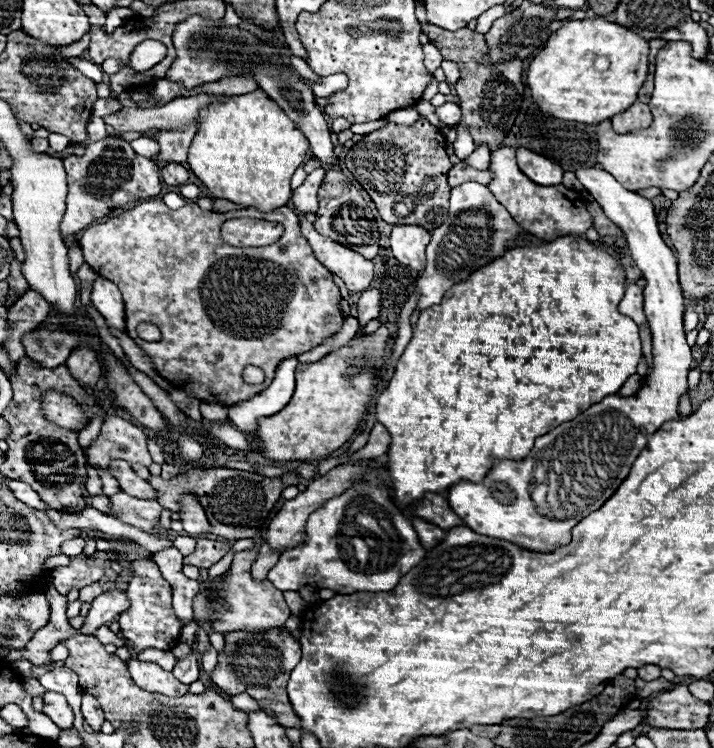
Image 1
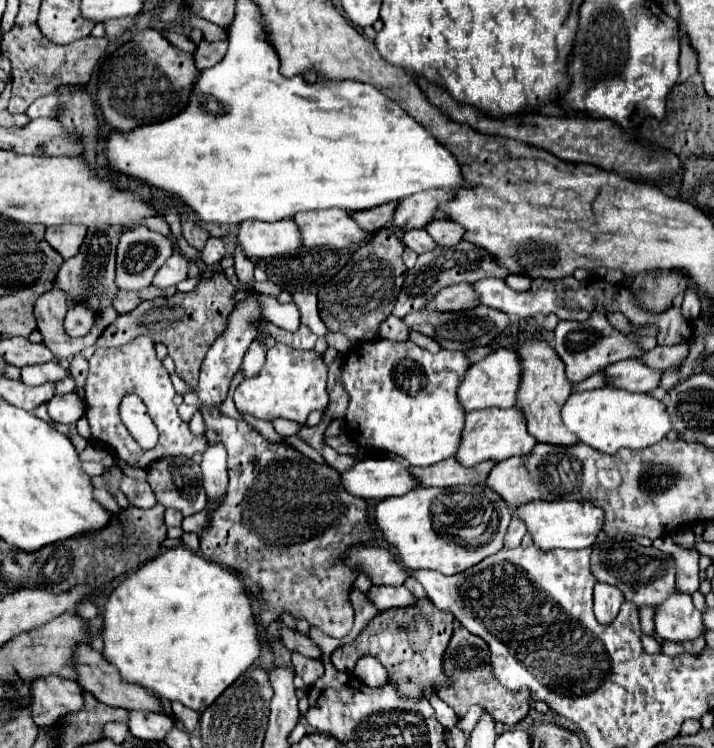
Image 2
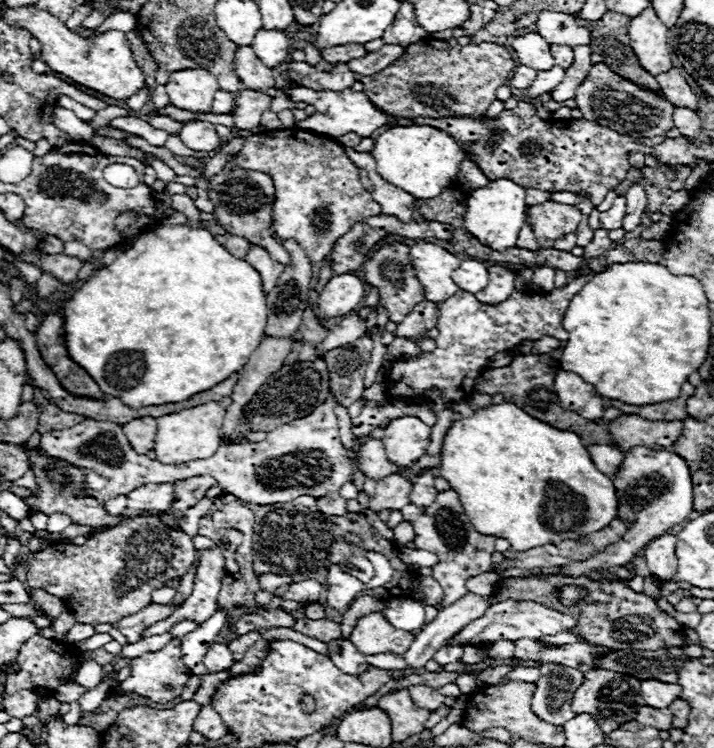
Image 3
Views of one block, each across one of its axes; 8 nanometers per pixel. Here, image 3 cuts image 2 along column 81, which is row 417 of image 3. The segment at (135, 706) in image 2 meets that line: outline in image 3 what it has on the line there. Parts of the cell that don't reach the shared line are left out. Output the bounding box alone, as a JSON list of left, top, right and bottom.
[638,382,694,420]

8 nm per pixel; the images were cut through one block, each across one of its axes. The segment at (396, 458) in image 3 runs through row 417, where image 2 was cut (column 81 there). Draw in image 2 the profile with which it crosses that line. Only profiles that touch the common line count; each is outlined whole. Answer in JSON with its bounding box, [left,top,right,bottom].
[48,392,84,424]

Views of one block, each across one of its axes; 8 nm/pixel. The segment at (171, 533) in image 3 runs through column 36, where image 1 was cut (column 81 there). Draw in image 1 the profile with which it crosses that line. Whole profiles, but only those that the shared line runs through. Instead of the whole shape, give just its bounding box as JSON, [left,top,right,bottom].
[54,552,106,594]

